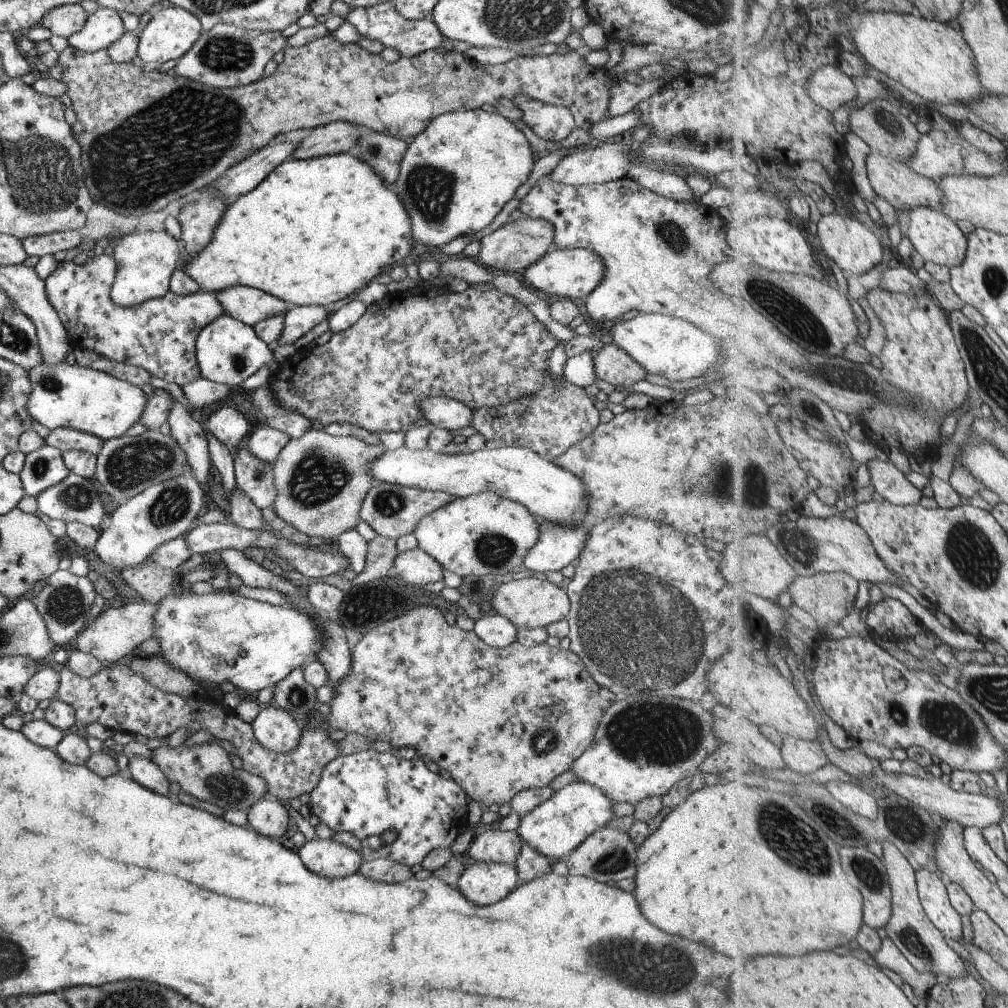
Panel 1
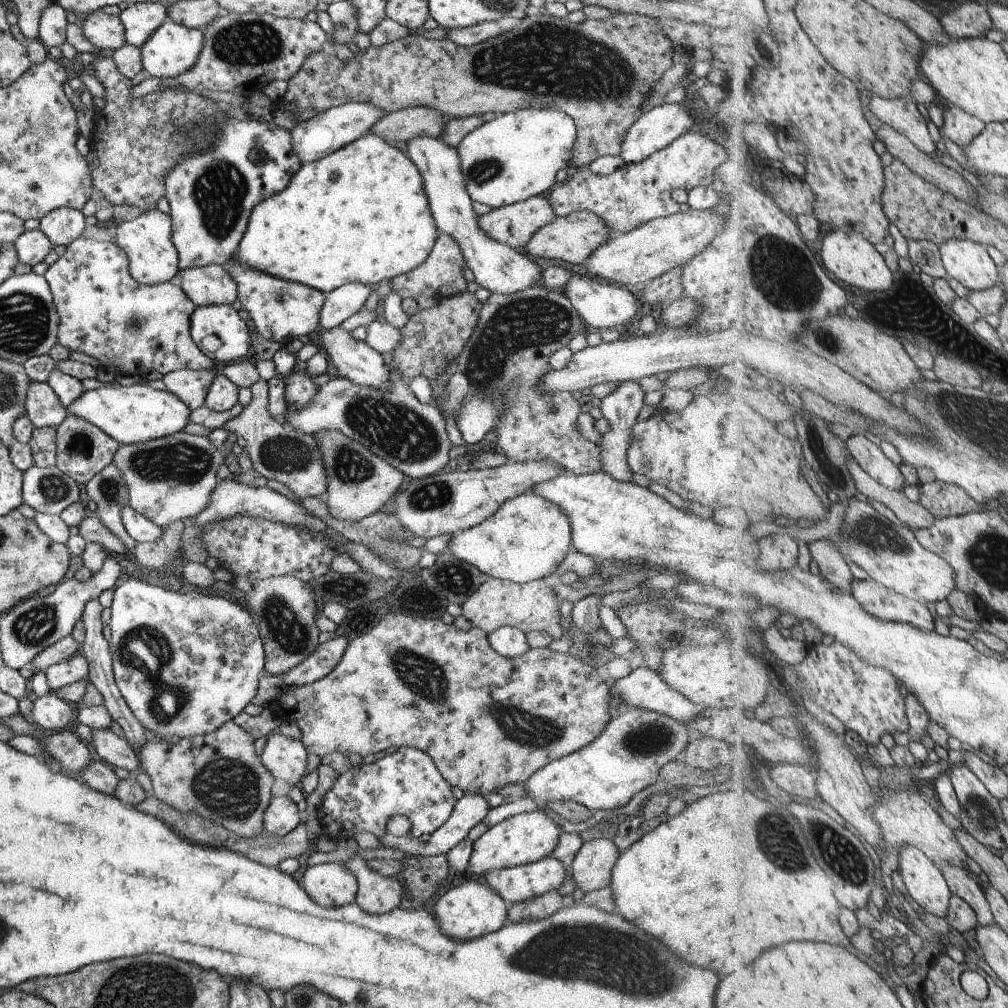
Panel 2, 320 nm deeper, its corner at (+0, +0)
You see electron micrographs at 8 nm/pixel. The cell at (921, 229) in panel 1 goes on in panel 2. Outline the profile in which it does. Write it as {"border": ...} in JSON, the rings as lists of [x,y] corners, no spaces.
{"border":[[[951,239],[940,249],[948,274],[969,290],[989,290],[1002,282],[985,245],[969,239]]]}

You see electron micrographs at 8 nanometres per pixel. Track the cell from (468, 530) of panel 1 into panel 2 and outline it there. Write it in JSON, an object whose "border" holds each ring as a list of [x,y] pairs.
{"border":[[[537,493],[510,498],[483,522],[453,534],[447,550],[488,577],[526,583],[543,579],[565,558],[570,549],[568,516]]]}

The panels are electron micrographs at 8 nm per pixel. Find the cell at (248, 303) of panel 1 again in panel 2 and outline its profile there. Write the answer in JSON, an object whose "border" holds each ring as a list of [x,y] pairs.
{"border":[[[205,265],[204,267],[187,267],[178,269],[179,288],[185,293],[187,298],[192,300],[194,306],[205,305],[229,305],[236,298],[236,288],[233,279],[220,265]]]}

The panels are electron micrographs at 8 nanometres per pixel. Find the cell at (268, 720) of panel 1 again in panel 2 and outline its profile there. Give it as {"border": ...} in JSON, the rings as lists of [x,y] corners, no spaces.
{"border":[[[277,730],[267,736],[260,754],[261,764],[273,780],[283,780],[287,786],[298,786],[305,776],[306,748],[300,739],[283,736]]]}

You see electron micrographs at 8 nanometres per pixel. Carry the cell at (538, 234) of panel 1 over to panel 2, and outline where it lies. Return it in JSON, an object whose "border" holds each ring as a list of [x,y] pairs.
{"border":[[[577,211],[564,217],[557,217],[548,225],[536,230],[526,242],[523,252],[533,258],[583,264],[590,254],[597,250],[597,247],[608,242],[611,235],[610,230],[596,214],[589,211]]]}

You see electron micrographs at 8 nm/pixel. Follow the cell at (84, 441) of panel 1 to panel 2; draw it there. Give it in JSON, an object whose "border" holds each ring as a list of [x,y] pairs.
{"border":[[[29,380],[24,412],[34,427],[55,427],[67,416],[66,408],[46,382]]]}

